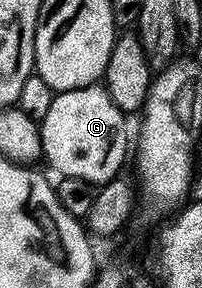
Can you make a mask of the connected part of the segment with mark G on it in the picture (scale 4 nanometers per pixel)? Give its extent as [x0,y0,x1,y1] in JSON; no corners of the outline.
[40,84,128,187]

